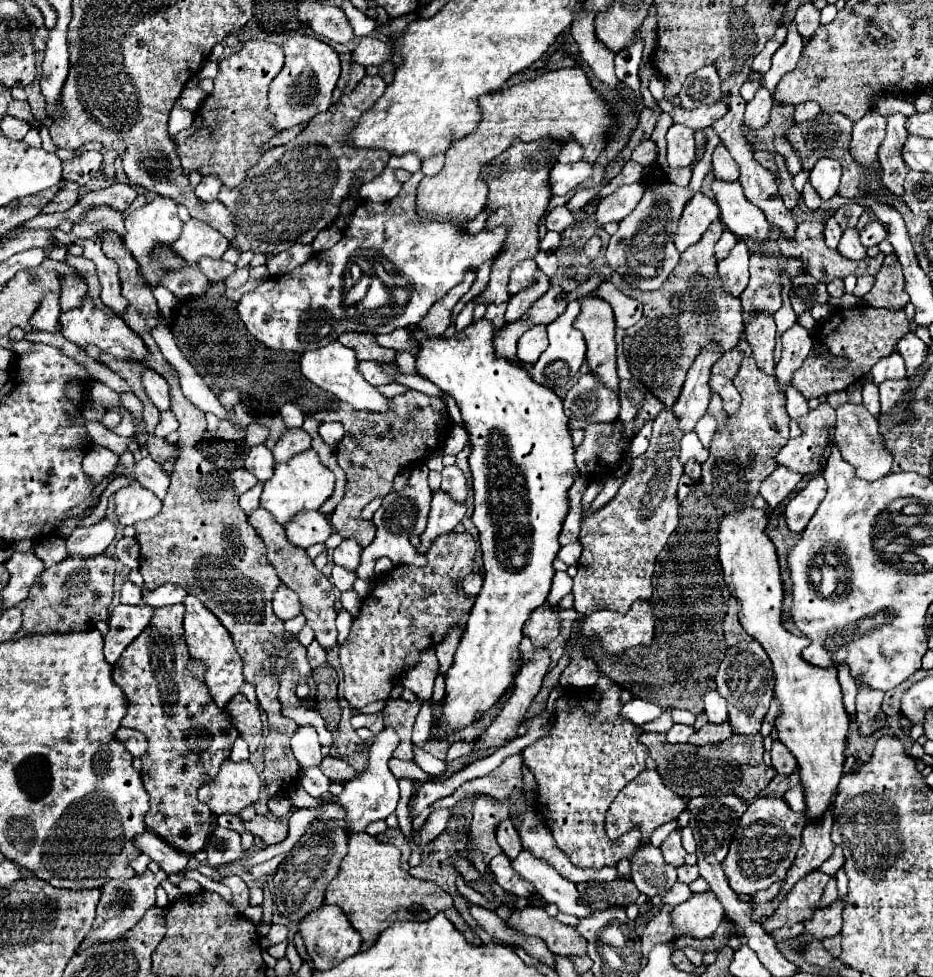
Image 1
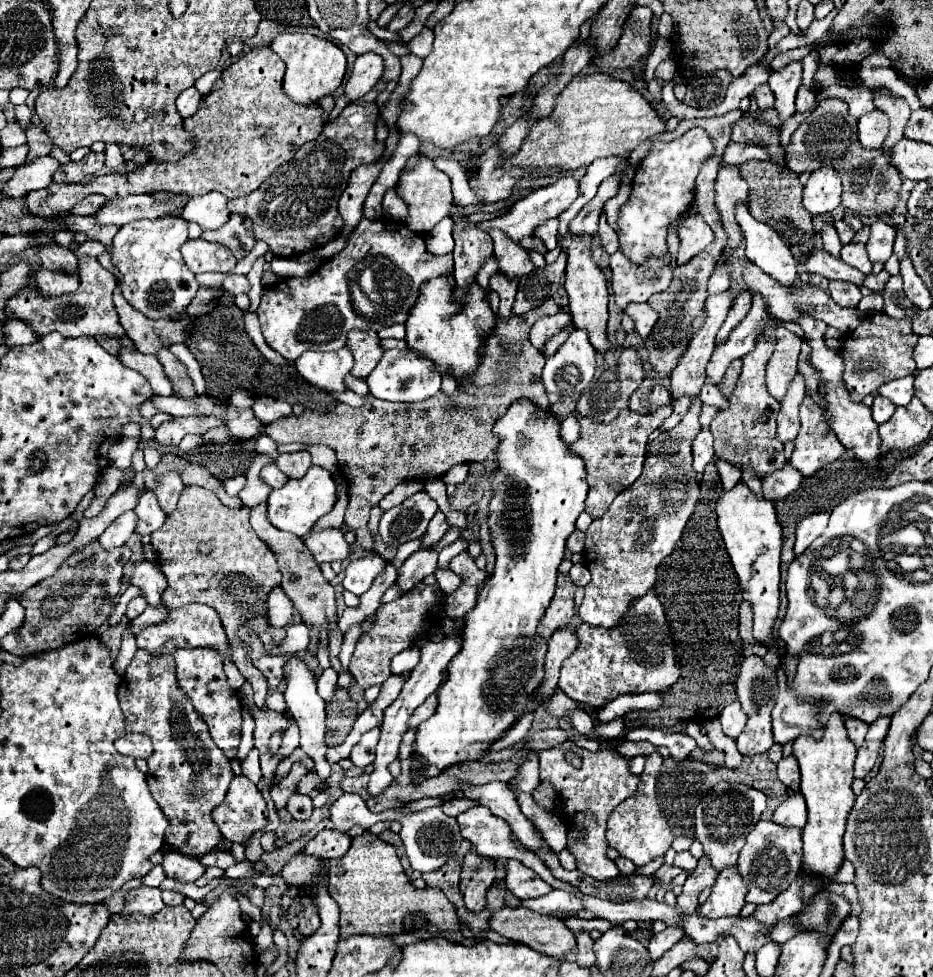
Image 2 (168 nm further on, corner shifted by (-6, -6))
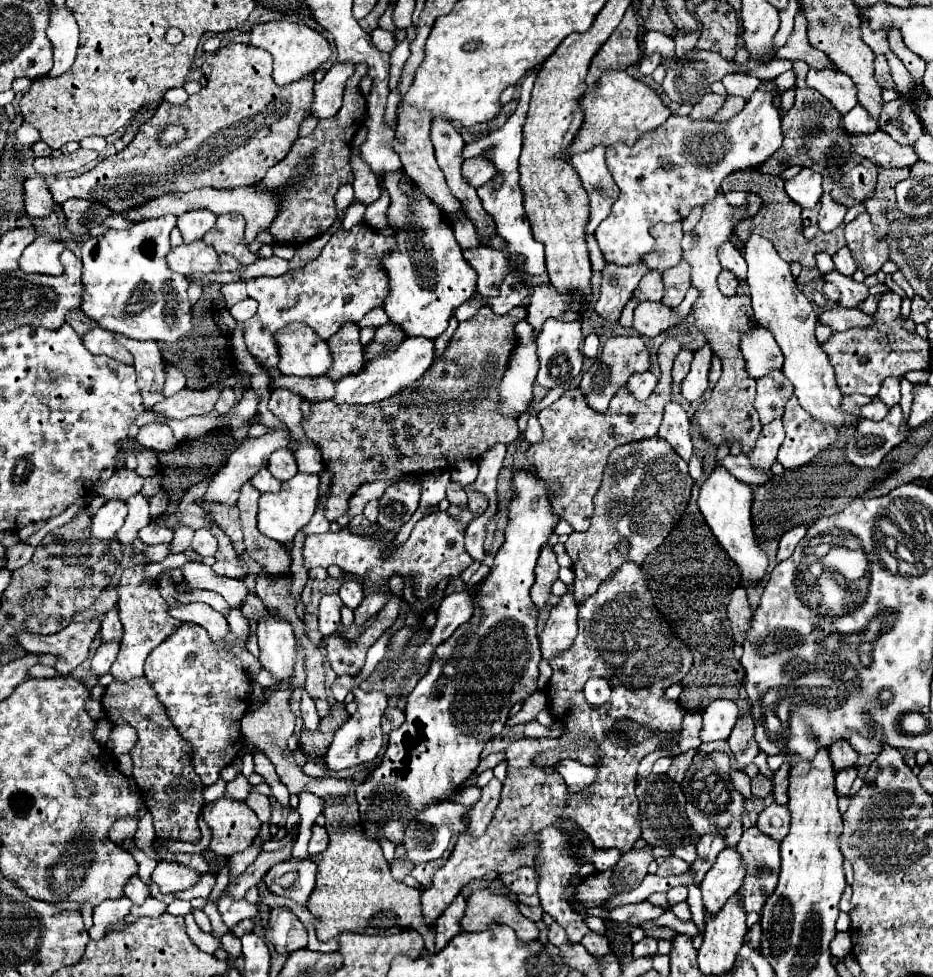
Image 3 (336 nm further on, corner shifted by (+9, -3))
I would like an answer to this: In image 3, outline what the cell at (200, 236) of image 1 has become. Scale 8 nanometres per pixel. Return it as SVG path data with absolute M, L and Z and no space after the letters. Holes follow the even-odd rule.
M194 241L194 243L182 243L174 247L168 257L168 267L176 273L182 275L192 275L192 273L210 273L210 271L220 271L220 261L218 253L212 249L212 245L206 245L204 241Z

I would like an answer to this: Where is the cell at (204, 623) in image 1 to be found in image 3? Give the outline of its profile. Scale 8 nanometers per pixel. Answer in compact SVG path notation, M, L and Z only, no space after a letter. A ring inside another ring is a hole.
M144 563L130 565L122 571L120 583L116 587L118 591L118 611L120 611L120 621L123 626L122 645L116 661L112 663L110 673L118 681L128 681L132 677L140 677L144 673L144 661L150 655L154 647L158 647L164 639L168 639L180 625L182 621L174 619L168 613L168 605L160 595L160 585L156 579L146 579L146 567Z

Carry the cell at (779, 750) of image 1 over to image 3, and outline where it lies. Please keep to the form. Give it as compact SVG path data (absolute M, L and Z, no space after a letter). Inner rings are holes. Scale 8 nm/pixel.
M784 763L778 771L774 771L772 773L772 779L774 779L774 799L776 799L776 803L782 803L782 805L786 805L786 801L788 801L788 795L786 795L786 791L788 791L788 771L790 771L790 763Z

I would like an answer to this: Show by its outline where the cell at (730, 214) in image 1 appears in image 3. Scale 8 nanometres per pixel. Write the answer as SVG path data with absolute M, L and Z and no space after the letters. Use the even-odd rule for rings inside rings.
M752 235L746 241L744 259L748 263L746 283L750 285L754 317L760 325L768 327L780 345L784 355L782 371L794 385L794 395L798 397L800 405L822 425L832 425L834 429L856 425L858 419L852 413L844 413L842 409L842 393L836 383L834 369L822 345L816 341L816 309L812 307L810 299L806 299L798 289L790 273L790 265L776 253L776 247L760 235Z

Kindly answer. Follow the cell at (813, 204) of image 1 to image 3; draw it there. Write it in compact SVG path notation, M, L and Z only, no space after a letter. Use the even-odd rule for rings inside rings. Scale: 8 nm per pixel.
M818 251L818 255L816 255L816 267L818 267L820 273L828 273L828 271L834 269L834 263L832 263L832 259L830 259L830 255L826 251Z

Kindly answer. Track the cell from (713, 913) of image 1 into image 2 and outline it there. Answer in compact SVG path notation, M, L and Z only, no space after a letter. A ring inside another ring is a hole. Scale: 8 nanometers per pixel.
M737 866L725 868L715 884L711 886L711 894L705 904L699 906L699 912L707 918L721 918L721 916L737 916L745 906L747 886L737 870Z

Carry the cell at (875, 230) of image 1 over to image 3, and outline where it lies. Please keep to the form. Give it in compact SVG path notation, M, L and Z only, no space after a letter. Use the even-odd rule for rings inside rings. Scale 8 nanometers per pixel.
M868 213L858 215L846 225L846 241L858 269L864 271L864 275L880 271L880 267L888 261L888 245L874 235Z

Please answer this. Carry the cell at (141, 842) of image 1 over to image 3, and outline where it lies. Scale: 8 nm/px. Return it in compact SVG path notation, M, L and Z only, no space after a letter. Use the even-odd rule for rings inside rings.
M160 861L152 873L152 881L162 893L178 893L192 887L198 881L198 873L186 865L176 865L174 861Z

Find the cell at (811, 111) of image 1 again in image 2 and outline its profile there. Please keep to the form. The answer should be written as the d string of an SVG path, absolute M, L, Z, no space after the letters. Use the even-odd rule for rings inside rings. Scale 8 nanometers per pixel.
M801 86L797 90L797 112L807 112L815 108L815 94L811 92L811 88Z

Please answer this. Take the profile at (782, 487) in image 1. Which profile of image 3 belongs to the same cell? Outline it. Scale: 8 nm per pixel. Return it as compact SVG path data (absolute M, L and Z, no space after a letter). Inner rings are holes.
M742 453L736 455L736 457L728 455L728 457L722 461L722 465L724 465L738 481L748 483L748 485L764 485L764 483L770 481L770 475L768 475L768 473L758 473L756 467L754 467L754 465L748 461L748 457L744 457Z

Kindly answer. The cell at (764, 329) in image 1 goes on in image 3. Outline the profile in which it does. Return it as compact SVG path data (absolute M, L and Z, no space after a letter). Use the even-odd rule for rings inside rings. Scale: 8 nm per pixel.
M776 369L776 373L768 373L768 377L762 377L760 381L756 381L754 407L760 415L762 425L766 425L774 417L782 415L784 405L790 395L792 395L792 383L784 377L784 373L780 369Z

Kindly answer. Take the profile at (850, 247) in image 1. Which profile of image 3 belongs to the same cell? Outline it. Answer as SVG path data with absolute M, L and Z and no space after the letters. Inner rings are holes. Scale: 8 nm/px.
M848 247L838 249L838 251L832 255L832 261L834 261L834 265L836 265L836 271L840 271L840 273L844 273L844 275L852 275L852 273L856 271L856 263L854 263Z

